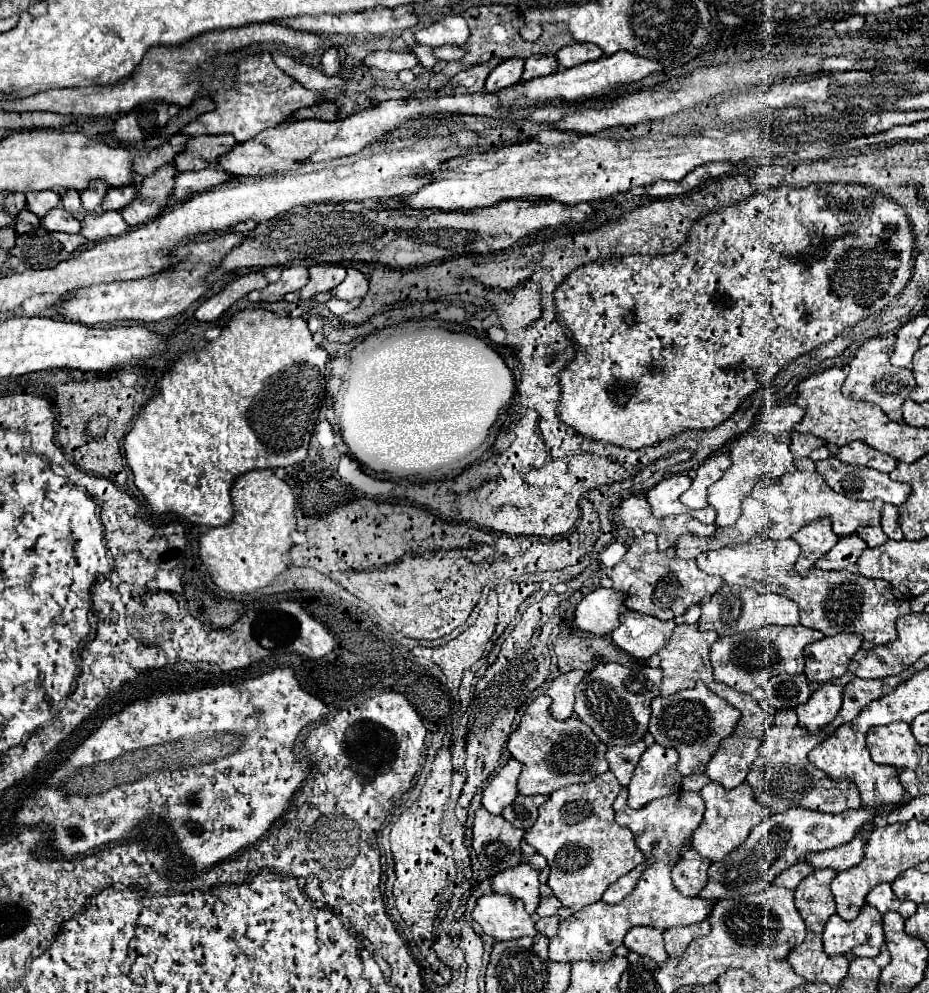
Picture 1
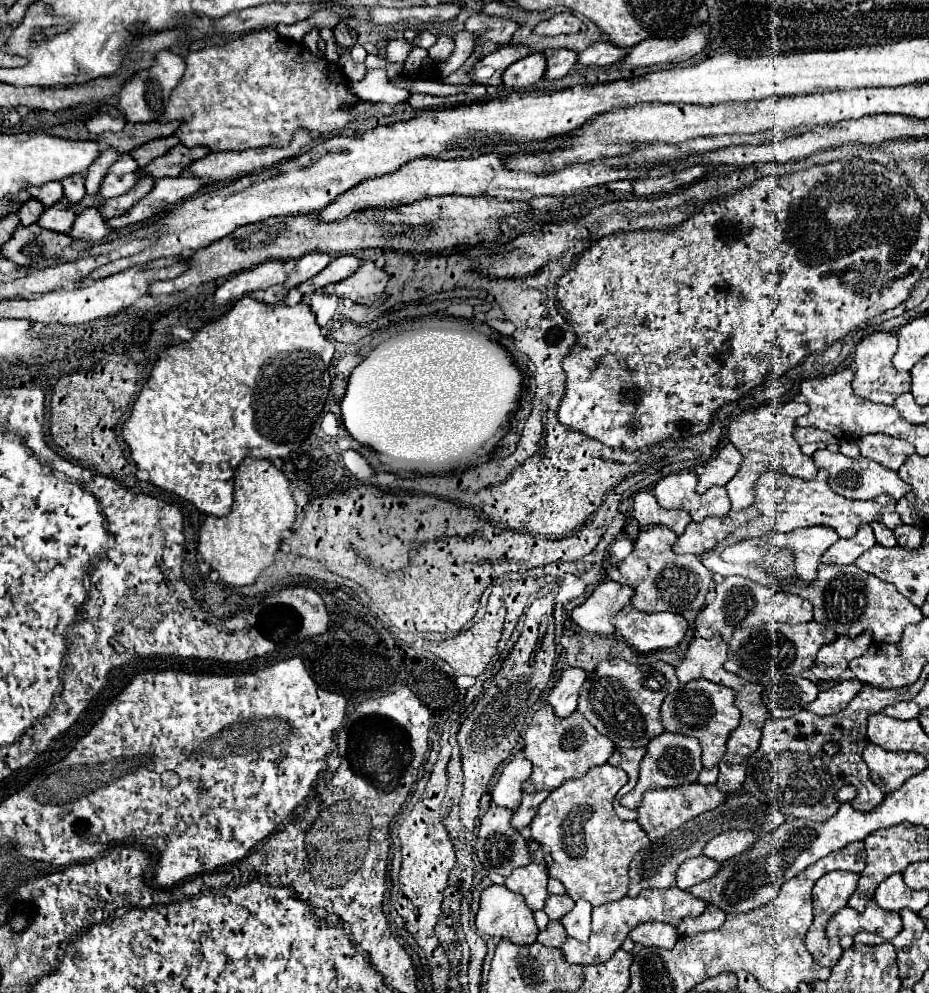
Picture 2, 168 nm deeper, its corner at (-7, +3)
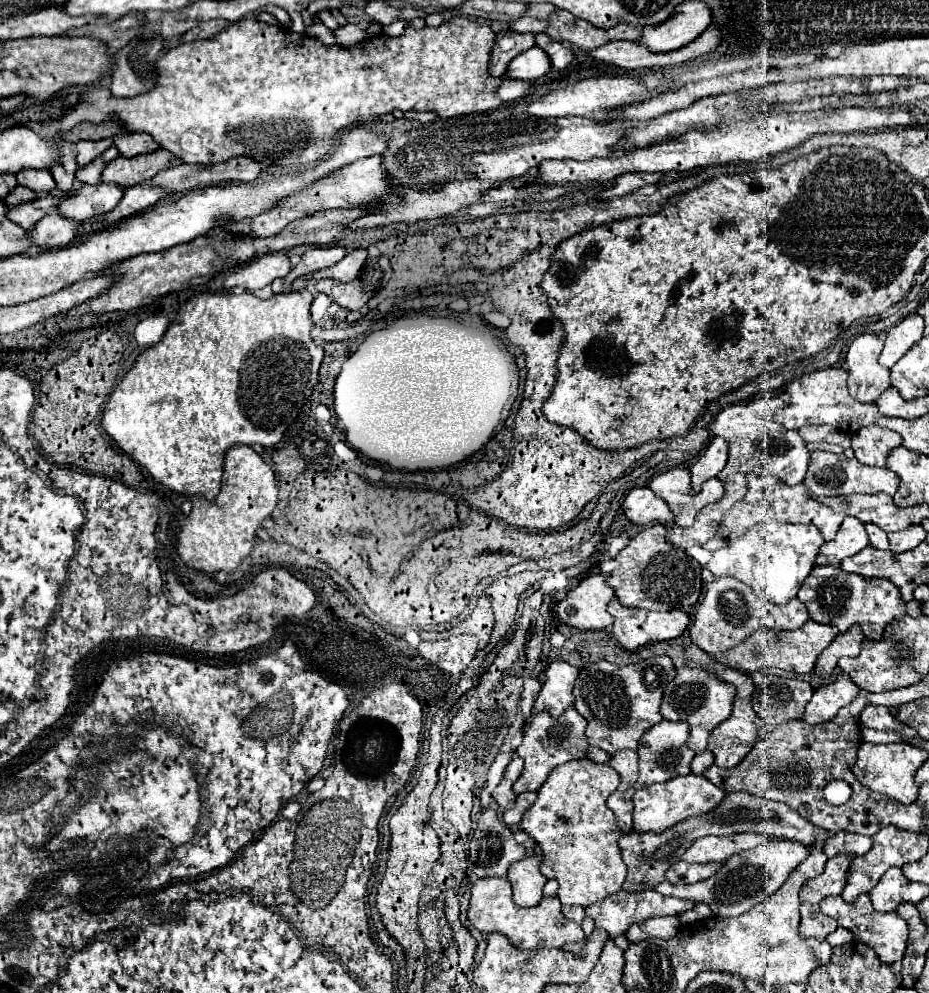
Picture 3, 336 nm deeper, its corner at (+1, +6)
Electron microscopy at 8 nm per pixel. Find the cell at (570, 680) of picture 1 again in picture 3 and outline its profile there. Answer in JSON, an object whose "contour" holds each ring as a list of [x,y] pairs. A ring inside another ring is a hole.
{"contour":[[[553,661],[545,671],[545,683],[537,695],[537,701],[533,705],[533,713],[547,711],[551,717],[559,717],[565,709],[573,707],[573,683],[579,675],[579,669],[565,663],[565,661]]]}

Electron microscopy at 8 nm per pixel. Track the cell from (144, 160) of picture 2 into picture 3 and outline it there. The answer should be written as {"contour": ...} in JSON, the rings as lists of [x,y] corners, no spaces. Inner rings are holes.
{"contour":[[[119,133],[113,137],[113,143],[123,157],[137,157],[159,149],[155,139],[147,133]]]}

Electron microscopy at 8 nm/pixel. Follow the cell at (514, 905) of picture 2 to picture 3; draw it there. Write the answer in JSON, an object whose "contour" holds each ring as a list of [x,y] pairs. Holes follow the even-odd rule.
{"contour":[[[485,877],[473,883],[471,903],[467,911],[469,923],[481,933],[503,933],[517,949],[539,949],[539,947],[563,947],[567,943],[581,943],[587,939],[583,929],[567,921],[561,913],[561,901],[557,897],[543,897],[535,907],[517,907],[511,899],[511,885],[507,877]]]}

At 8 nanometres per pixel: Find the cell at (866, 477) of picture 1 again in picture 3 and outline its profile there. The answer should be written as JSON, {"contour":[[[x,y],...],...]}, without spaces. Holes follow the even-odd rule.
{"contour":[[[815,451],[811,455],[809,469],[807,469],[807,475],[805,475],[805,487],[813,495],[823,495],[823,497],[849,495],[849,493],[869,493],[869,495],[887,493],[887,495],[895,495],[895,491],[899,489],[899,477],[893,471],[879,469],[879,467],[867,467],[867,465],[861,465],[857,459],[847,459],[845,455]]]}

